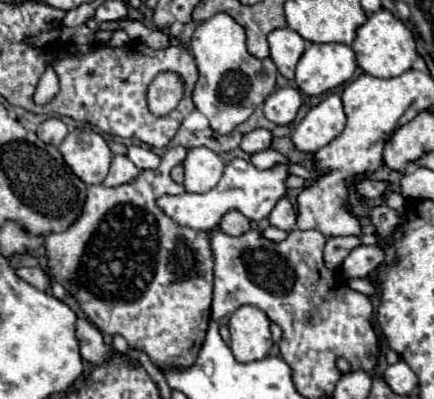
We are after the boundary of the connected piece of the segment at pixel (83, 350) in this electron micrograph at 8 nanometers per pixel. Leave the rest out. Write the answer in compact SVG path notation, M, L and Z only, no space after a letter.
M78 320L76 322L76 336L80 342L80 354L92 368L106 366L112 360L120 360L126 366L138 366L140 364L132 354L122 354L112 344L106 344L102 332L90 320Z

